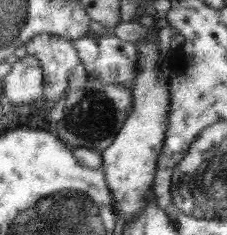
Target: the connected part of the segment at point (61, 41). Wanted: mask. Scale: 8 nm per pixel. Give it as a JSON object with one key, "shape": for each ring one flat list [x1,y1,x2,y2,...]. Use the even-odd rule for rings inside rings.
{"shape":[[43,33,26,42,27,55,36,57,43,69,44,98,48,101,60,100,68,91,70,71,80,64,78,51,70,38]]}

